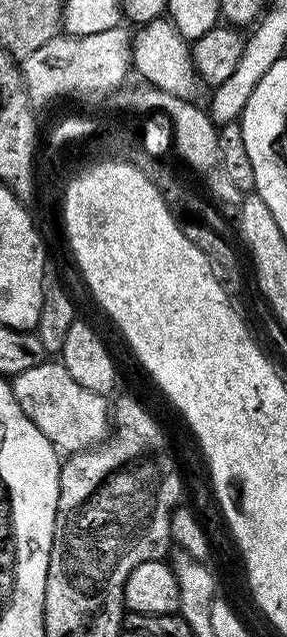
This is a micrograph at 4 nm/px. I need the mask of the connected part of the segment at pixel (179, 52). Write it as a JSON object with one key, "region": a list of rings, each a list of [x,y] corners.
{"region":[[[158,18],[150,24],[140,25],[136,29],[131,40],[131,68],[137,72],[142,81],[152,84],[154,88],[162,88],[167,94],[171,94],[180,100],[198,99],[202,81],[193,67],[193,54],[190,41],[181,37],[181,32],[173,25],[172,19]]]}

